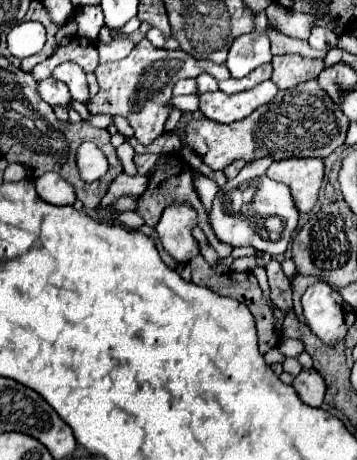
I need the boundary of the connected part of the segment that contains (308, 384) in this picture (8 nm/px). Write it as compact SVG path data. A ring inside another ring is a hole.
M302 368L302 372L294 378L292 386L296 388L300 400L308 406L320 406L324 400L324 380L314 368Z

